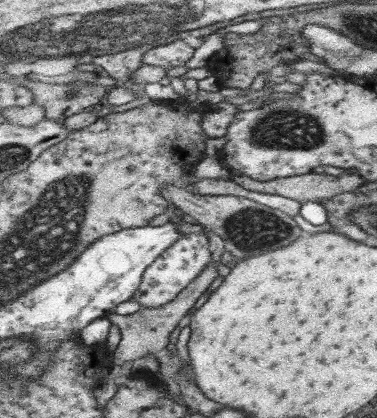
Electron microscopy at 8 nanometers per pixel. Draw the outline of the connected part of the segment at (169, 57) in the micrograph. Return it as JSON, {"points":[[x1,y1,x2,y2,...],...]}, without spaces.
{"points":[[182,37,168,43,167,45,158,45,150,50,144,58,145,65,162,66,164,69,184,67,184,64,194,57,196,49,188,46]]}

